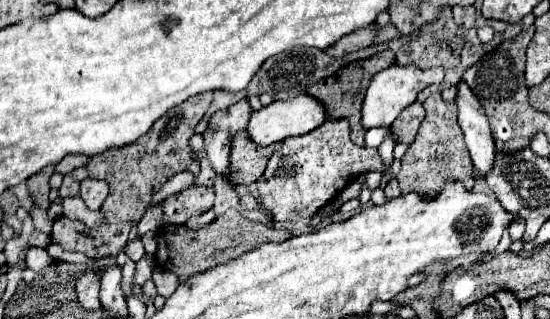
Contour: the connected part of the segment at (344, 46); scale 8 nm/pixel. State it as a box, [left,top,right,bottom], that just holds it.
[326,24,376,58]

